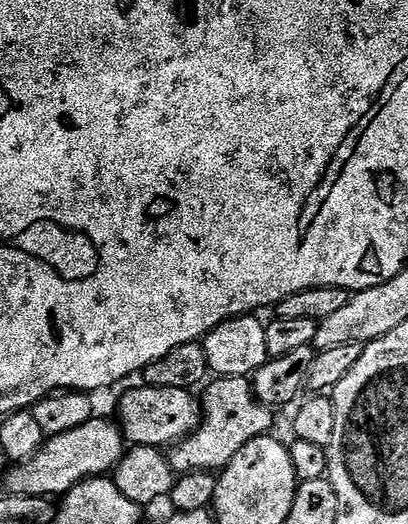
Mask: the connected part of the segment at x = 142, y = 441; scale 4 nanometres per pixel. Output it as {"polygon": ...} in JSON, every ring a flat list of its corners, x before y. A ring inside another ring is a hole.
{"polygon":[[140,386,131,388,117,407,116,418,119,420,121,434,132,446,165,449,180,443,186,435,196,431,201,423,202,404,193,391]]}

